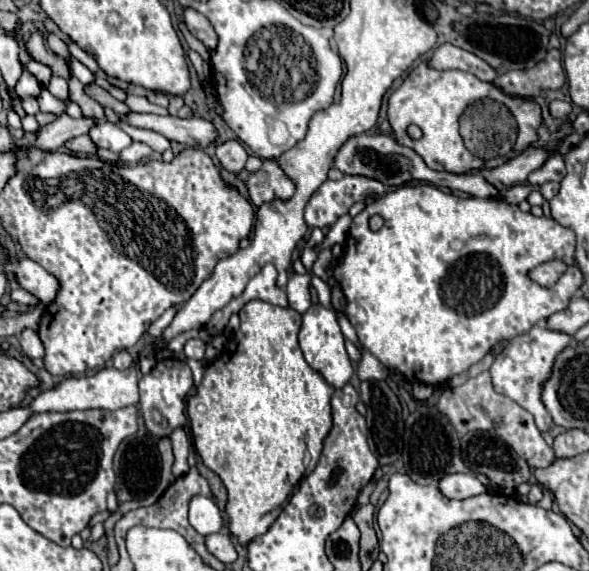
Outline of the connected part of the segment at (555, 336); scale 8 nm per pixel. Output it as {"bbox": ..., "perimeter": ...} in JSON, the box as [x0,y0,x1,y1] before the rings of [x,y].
{"bbox":[491,325,573,431],"perimeter":[[[535,325],[529,333],[523,333],[515,339],[509,341],[509,345],[495,357],[493,365],[491,365],[491,377],[493,377],[493,387],[497,393],[507,395],[509,399],[513,399],[515,403],[519,403],[523,409],[527,409],[533,417],[535,417],[535,425],[537,429],[549,431],[553,427],[553,419],[547,411],[547,407],[543,405],[541,399],[541,391],[545,381],[551,377],[553,365],[557,355],[573,341],[571,335],[563,333],[563,331],[551,331],[543,325]]]}

